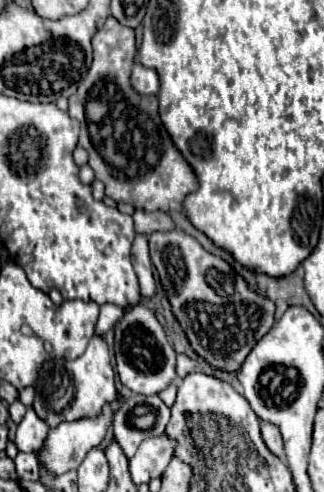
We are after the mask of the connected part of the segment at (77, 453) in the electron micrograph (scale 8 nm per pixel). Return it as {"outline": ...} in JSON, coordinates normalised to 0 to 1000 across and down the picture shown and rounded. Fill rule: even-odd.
{"outline":[[[358,799],[358,811],[340,815],[340,819],[327,819],[327,823],[315,827],[315,835],[309,835],[302,848],[259,848],[259,852],[241,852],[241,856],[222,856],[222,860],[191,860],[191,864],[179,864],[173,872],[160,872],[160,876],[148,880],[148,888],[142,888],[136,904],[130,904],[130,913],[123,913],[123,937],[130,937],[167,965],[191,965],[191,961],[204,961],[204,957],[216,957],[216,953],[235,953],[235,949],[259,937],[265,921],[272,921],[278,913],[302,909],[302,904],[321,896],[327,876],[333,876],[333,868],[346,864],[346,848],[352,848],[352,839],[370,831],[377,819],[383,819],[383,807],[377,807],[370,799]]]}

